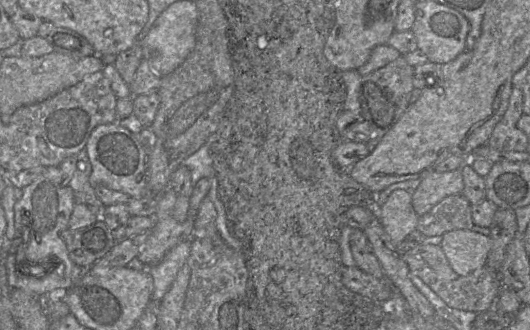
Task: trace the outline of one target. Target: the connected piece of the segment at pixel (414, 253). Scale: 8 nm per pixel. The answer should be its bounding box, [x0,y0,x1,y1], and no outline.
[402,244,501,314]

